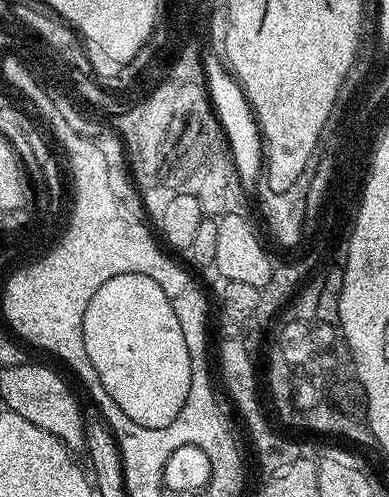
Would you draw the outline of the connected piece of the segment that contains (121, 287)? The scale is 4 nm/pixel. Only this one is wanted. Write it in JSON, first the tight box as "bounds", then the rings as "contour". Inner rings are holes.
{"bounds":[83,273,191,429],"contour":[[[121,273],[97,293],[89,301],[89,309],[85,309],[83,322],[83,340],[85,353],[89,353],[89,361],[93,369],[97,369],[97,377],[101,377],[101,385],[105,385],[105,393],[121,405],[123,418],[137,421],[137,425],[149,429],[161,429],[181,413],[181,405],[189,397],[191,384],[191,362],[189,349],[185,346],[185,336],[181,333],[181,325],[173,313],[171,296],[153,281],[153,277],[145,277],[141,273]]]}

